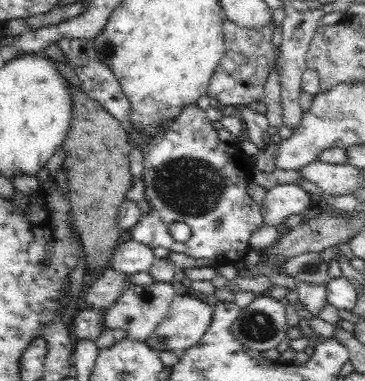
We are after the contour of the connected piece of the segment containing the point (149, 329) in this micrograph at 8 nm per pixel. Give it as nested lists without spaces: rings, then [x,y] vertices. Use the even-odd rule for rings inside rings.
[[[155,283],[154,285],[133,286],[121,293],[121,297],[111,305],[107,311],[107,329],[123,329],[127,332],[127,338],[133,340],[145,339],[155,330],[155,327],[167,316],[176,292],[170,283]]]

